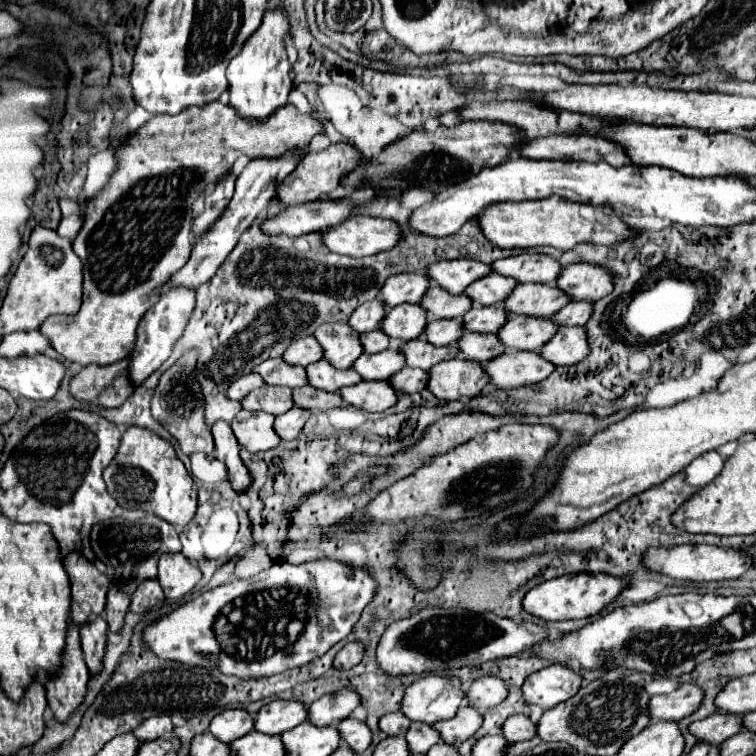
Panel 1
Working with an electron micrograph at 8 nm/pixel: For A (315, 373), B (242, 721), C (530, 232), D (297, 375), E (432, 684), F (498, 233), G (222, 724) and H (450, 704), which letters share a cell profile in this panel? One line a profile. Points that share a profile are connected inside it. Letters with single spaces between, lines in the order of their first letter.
A
B G
C F
D
E H

